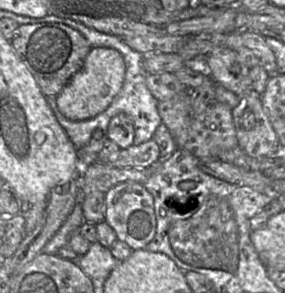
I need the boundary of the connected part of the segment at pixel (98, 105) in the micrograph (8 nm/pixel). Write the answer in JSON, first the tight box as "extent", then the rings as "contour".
{"extent":[56,47,126,121],"contour":[[[94,47],[83,67],[56,97],[60,112],[71,121],[91,119],[105,111],[122,88],[126,73],[123,55],[111,47]]]}

